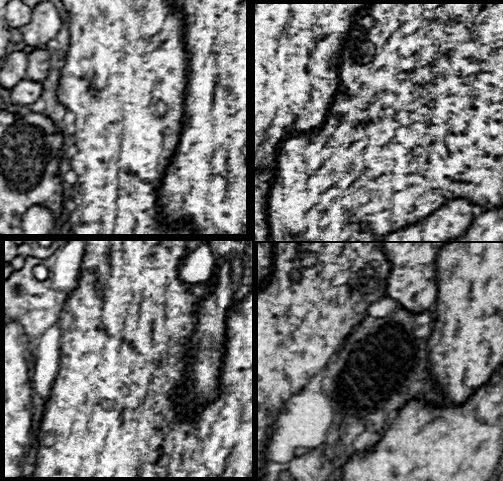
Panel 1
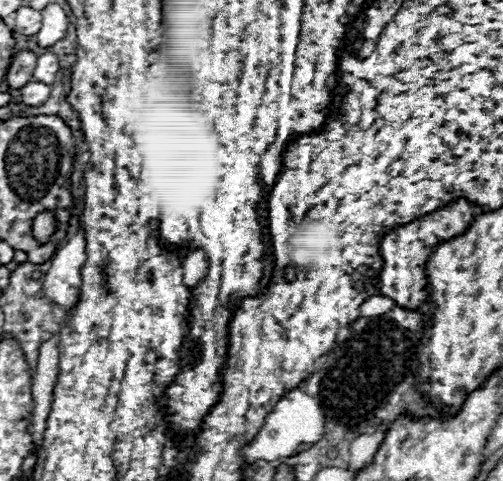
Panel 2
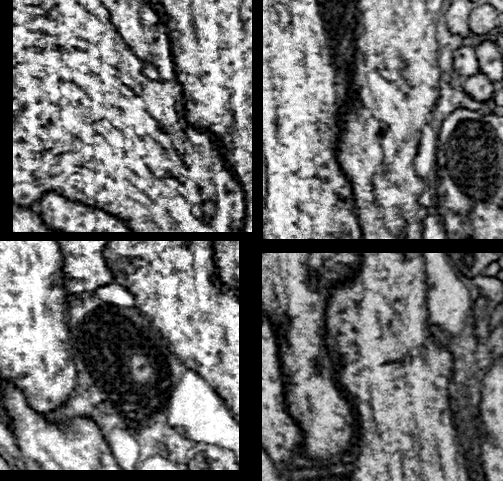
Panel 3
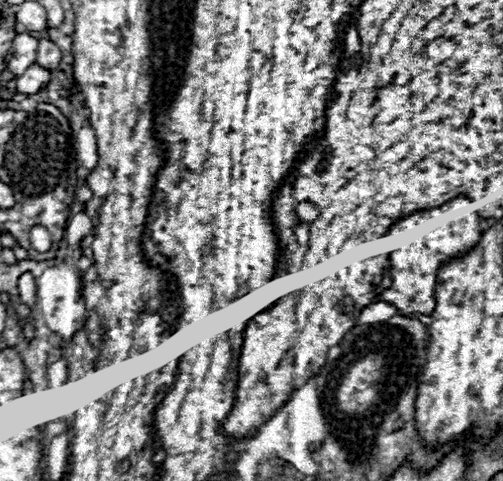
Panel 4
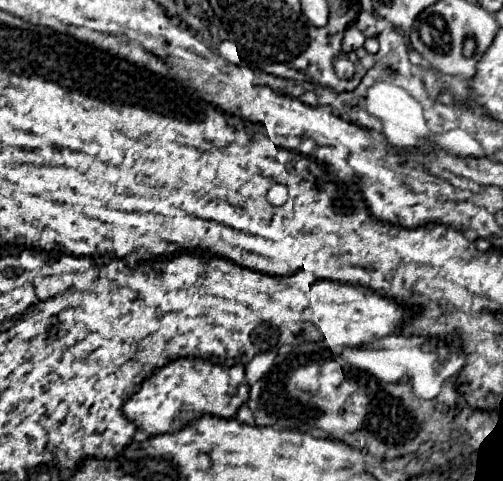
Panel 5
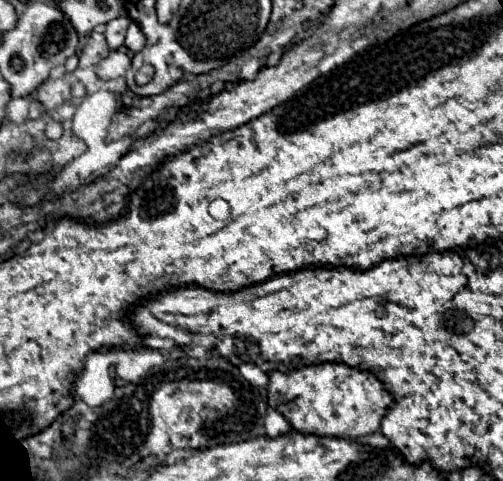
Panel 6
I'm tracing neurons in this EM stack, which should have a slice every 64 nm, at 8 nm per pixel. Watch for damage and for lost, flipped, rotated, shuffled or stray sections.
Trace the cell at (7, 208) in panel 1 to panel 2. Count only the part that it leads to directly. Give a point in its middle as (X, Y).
(30, 172)

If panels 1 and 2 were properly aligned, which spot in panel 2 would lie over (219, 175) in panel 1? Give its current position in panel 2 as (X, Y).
(225, 182)

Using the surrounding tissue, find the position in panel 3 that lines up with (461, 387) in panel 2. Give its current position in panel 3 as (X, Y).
(28, 375)

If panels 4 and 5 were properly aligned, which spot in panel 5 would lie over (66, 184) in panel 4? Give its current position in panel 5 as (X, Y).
(282, 65)

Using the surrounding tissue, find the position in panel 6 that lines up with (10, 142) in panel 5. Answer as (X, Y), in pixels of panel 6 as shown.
(481, 131)

